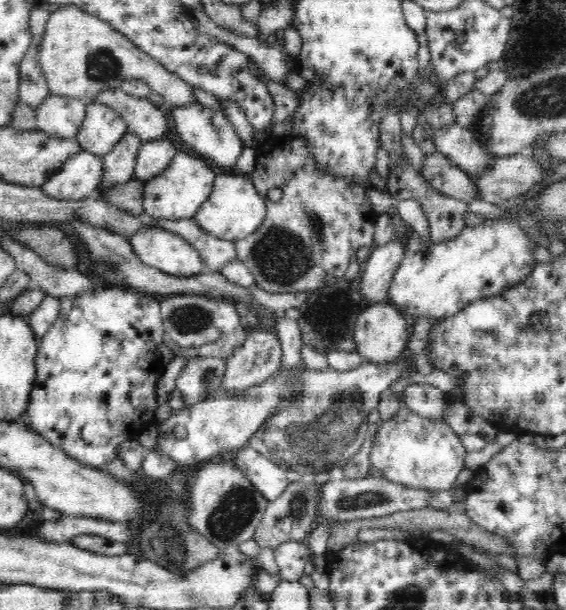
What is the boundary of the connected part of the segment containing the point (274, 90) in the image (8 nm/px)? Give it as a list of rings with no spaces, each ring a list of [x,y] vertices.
[[[253,60],[249,69],[251,69],[251,73],[253,73],[253,75],[261,77],[261,79],[267,83],[267,89],[269,89],[269,93],[271,93],[271,97],[273,97],[276,114],[275,121],[272,123],[272,126],[277,124],[277,122],[281,122],[281,120],[285,122],[288,116],[295,114],[295,110],[299,108],[299,95],[297,95],[296,91],[287,87],[287,85],[281,86],[280,83],[266,78],[260,68],[257,68],[257,65],[253,63]]]

